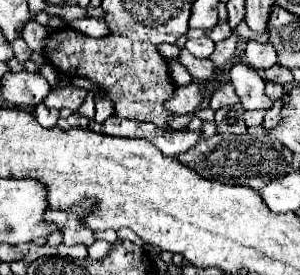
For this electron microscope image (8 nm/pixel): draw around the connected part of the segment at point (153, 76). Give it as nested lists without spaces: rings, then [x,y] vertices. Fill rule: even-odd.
[[[65,27],[51,31],[45,37],[43,59],[47,59],[51,65],[59,65],[57,69],[63,69],[65,75],[89,79],[99,93],[113,101],[115,117],[149,121],[161,129],[171,129],[167,119],[175,115],[165,109],[165,103],[173,97],[175,85],[169,75],[169,63],[159,55],[153,43],[131,41],[121,35],[93,39],[71,27]]]

